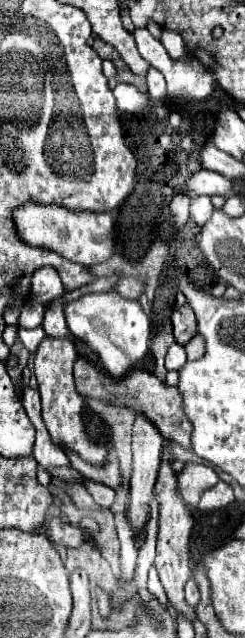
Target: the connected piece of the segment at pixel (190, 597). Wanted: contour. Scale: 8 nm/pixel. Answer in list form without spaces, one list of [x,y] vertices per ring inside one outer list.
[[[192,577],[186,581],[186,587],[184,589],[186,589],[186,601],[188,601],[188,605],[196,607],[198,601],[200,601],[200,591],[198,591],[198,585],[194,583]]]

